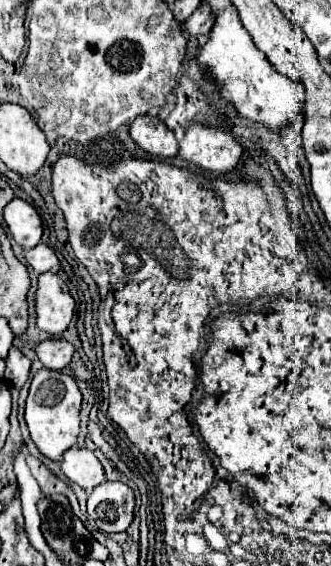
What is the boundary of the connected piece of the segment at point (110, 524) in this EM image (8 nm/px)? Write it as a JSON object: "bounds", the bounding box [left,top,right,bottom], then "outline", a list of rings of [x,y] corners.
{"bounds":[87,481,135,533],"outline":[[[105,481],[93,489],[87,499],[87,513],[95,519],[99,531],[121,533],[133,521],[135,495],[129,485]]]}

